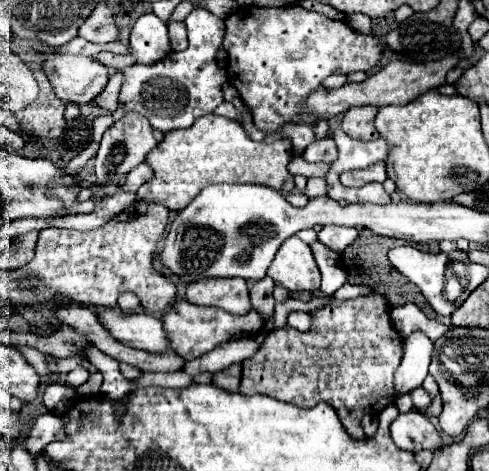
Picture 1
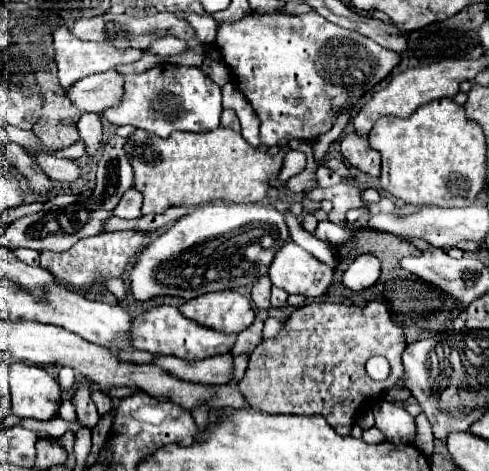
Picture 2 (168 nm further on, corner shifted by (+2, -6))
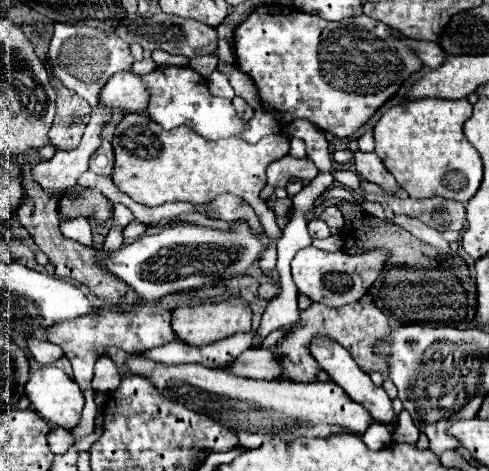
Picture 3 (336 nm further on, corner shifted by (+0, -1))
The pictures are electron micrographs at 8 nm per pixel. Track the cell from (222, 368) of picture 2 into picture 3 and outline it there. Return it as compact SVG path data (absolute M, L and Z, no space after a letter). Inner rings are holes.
M248 349L224 369L232 375L250 379L278 379L282 371L280 365L276 365L276 357L272 357L272 351L268 349Z

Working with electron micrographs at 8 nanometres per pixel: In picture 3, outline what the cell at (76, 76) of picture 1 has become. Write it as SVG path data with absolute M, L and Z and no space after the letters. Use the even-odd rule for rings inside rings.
M122 71L112 75L100 89L100 103L122 113L140 113L148 105L148 89L144 89L138 75Z

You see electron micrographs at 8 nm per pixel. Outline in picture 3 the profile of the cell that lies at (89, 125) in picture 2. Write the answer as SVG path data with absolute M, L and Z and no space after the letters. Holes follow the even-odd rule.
M108 137L102 139L100 147L96 149L96 153L90 157L90 171L98 173L98 175L110 175L112 167L114 167L114 151L112 151L112 143Z

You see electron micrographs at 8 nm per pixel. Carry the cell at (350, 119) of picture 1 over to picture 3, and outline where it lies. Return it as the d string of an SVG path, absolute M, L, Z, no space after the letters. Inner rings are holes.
M354 151L354 163L356 163L356 171L360 177L364 177L372 183L378 183L390 195L400 193L400 187L396 185L394 177L388 173L388 169L384 167L384 163L380 161L380 157L376 153Z

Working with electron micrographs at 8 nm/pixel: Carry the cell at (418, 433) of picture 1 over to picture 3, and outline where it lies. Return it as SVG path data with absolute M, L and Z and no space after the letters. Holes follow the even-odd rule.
M318 337L318 339L312 341L310 351L312 351L312 355L316 357L316 361L320 363L320 367L334 379L336 385L340 385L340 387L350 395L352 401L364 405L374 419L378 419L378 421L382 421L382 423L386 423L386 425L394 425L396 413L394 413L394 409L392 409L392 399L386 395L386 391L384 391L382 387L376 387L376 385L372 385L372 383L368 381L368 375L364 375L364 373L360 371L360 367L356 365L356 361L350 357L350 353L348 353L344 347L340 347L340 345L338 345L336 341L332 341L332 339L320 339L320 337Z

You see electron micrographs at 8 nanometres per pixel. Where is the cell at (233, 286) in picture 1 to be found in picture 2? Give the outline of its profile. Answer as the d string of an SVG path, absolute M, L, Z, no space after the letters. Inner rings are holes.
M234 290L202 294L182 304L180 312L200 326L210 326L226 334L242 332L254 322L254 310L250 300Z

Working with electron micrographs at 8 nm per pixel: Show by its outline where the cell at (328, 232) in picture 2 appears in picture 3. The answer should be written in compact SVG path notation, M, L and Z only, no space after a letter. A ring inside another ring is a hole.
M312 219L312 221L308 223L308 229L310 229L310 235L312 235L312 237L320 237L320 239L324 239L324 237L330 235L328 225L326 225L324 221L320 221L320 219Z

